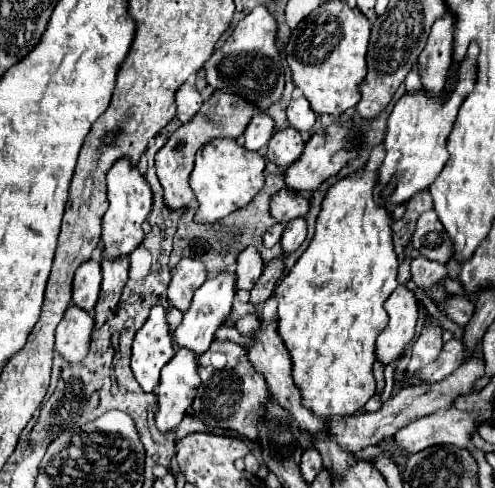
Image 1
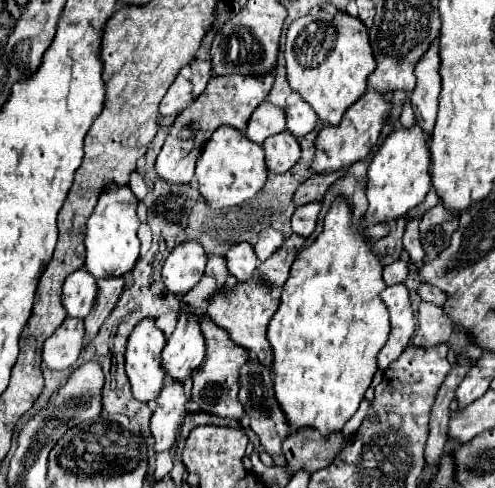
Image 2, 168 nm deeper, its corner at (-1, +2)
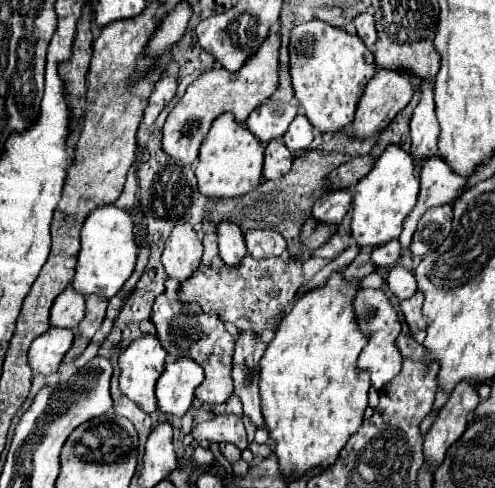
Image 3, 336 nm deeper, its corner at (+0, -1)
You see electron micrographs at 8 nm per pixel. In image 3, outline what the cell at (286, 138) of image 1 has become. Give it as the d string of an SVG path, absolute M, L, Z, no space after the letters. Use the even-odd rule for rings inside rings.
M270 141L266 145L266 155L264 155L264 169L262 177L264 179L278 179L286 175L292 167L292 153L286 149L286 145L278 141Z

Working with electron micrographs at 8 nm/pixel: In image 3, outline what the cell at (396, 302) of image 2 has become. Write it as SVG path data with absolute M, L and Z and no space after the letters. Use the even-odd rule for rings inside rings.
M360 289L354 295L354 313L358 319L358 327L370 335L368 345L362 349L358 357L358 371L370 373L370 383L376 391L380 391L390 379L394 379L402 367L402 357L398 355L398 349L394 347L396 335L400 333L400 319L396 311L392 309L388 297L380 289Z

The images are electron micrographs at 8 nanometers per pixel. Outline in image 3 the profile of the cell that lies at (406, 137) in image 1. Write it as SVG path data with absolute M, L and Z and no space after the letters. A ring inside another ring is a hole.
M390 145L378 157L374 169L358 181L354 187L350 235L360 249L380 247L392 239L398 239L404 219L414 209L414 199L418 199L418 177L414 173L414 161L410 153L402 151L400 145Z

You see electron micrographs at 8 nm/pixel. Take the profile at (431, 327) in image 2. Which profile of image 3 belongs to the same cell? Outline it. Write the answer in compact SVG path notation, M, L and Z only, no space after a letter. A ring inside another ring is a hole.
M416 291L410 299L400 301L400 309L404 313L404 319L410 327L410 331L418 331L418 329L426 329L426 317L422 315L422 291Z

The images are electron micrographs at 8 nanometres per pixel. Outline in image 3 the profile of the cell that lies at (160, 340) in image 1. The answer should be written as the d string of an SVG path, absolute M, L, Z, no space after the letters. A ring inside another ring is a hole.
M154 335L136 339L120 355L120 391L138 403L146 415L152 415L158 407L154 399L154 385L164 369L164 363L166 351Z

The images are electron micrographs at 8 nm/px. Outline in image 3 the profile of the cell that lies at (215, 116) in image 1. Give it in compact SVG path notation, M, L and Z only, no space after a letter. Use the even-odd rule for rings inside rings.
M272 29L264 43L258 47L258 51L242 65L238 71L230 73L224 67L210 69L202 73L184 93L184 97L178 101L178 105L170 111L162 133L162 147L164 151L182 161L182 163L194 163L198 157L198 149L202 139L206 137L212 121L222 113L234 113L238 121L246 121L248 115L266 101L278 87L278 69L280 69L280 31Z

